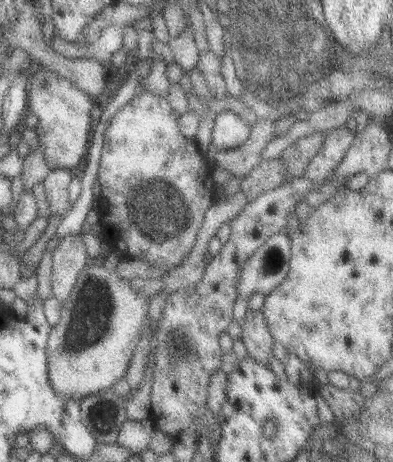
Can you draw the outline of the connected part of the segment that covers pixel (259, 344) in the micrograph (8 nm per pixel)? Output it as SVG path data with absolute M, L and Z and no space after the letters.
M249 310L241 323L241 341L246 355L265 366L272 355L274 339L269 335L265 320L260 310Z

